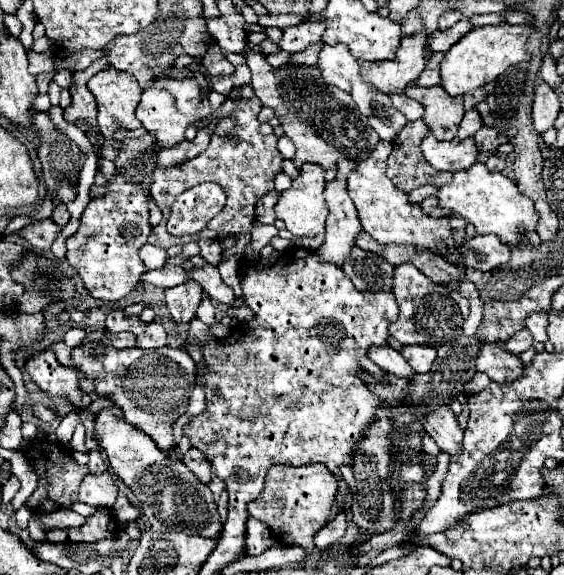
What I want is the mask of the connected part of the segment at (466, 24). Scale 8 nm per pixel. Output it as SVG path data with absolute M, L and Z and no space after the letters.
M463 18L463 20L459 20L459 24L443 30L443 32L437 30L437 32L433 34L433 38L431 38L429 48L431 48L433 52L447 52L447 48L451 48L451 44L459 42L461 36L465 36L465 34L471 32L471 30L473 30L471 22L469 22L467 18Z

